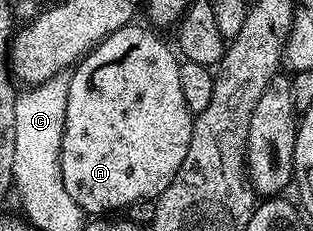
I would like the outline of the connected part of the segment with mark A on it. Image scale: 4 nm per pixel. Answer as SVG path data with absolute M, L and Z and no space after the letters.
M130 22L109 33L69 76L61 173L67 194L79 202L86 214L113 214L116 208L125 210L141 200L156 201L161 192L167 190L171 178L175 178L179 166L183 166L187 146L191 146L195 116L187 110L187 102L183 102L178 53L172 47L169 49L152 27L144 27Z

